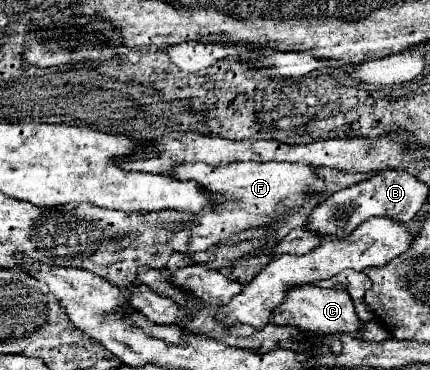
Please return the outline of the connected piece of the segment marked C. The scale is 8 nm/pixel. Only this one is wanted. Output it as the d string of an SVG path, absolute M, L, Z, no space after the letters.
M315 285L309 287L293 287L289 293L285 293L285 299L279 307L273 309L271 323L277 325L295 325L301 331L307 333L357 333L361 329L361 321L355 315L353 299L347 291L335 291L335 289L319 289Z

